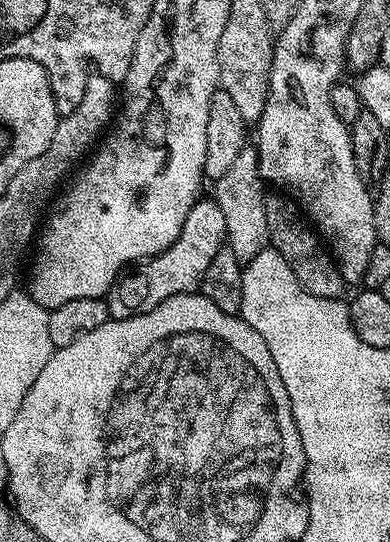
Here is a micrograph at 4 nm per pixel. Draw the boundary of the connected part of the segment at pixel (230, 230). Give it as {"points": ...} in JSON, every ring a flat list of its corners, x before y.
{"points":[[246,145,236,156,232,168,224,172,213,183,213,201,217,202,220,212,224,212,224,228,226,229,226,242,236,252,236,260,248,263,261,250,268,246,270,233,268,232,268,220,266,219,267,191,262,191,264,183,264,170,258,167,258,154,253,150,253,145]]}

